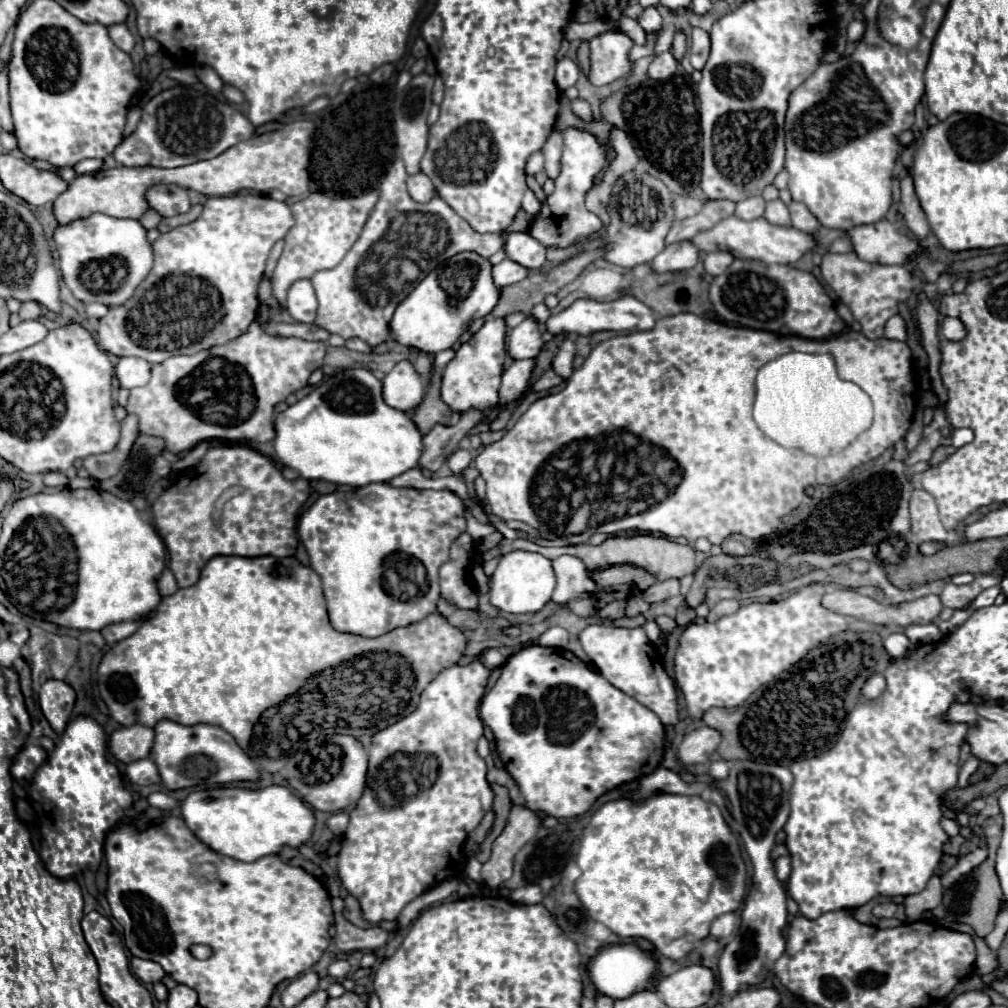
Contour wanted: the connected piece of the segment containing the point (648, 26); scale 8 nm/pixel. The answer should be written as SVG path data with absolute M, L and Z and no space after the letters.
M645 8L643 14L639 16L639 24L645 32L661 32L661 14L657 8Z

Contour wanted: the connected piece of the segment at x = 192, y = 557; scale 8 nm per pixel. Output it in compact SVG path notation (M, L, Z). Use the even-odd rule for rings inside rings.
M221 444L221 446L211 446L207 454L201 458L201 462L187 472L185 480L187 480L185 486L167 488L151 506L155 528L169 552L169 566L171 566L169 570L175 574L179 588L193 586L199 580L201 568L207 564L207 560L219 554L223 556L231 556L231 554L235 556L277 556L277 558L293 556L297 542L299 542L297 530L295 530L297 514L301 506L305 504L309 490L311 490L305 478L295 478L295 480L283 478L281 470L273 464L271 458L267 458L265 454L245 444ZM229 488L237 488L237 490L223 504L223 516L217 524L213 520L215 504L221 498L221 494L227 492Z

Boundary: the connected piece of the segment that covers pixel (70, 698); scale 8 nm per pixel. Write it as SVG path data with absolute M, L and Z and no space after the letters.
M47 680L39 692L39 704L51 728L61 734L75 706L75 690L65 680Z

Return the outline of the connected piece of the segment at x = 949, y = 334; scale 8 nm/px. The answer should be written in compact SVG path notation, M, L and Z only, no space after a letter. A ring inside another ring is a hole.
M945 318L941 324L941 332L947 340L961 340L967 334L967 330L965 330L963 322L959 322L959 318Z

